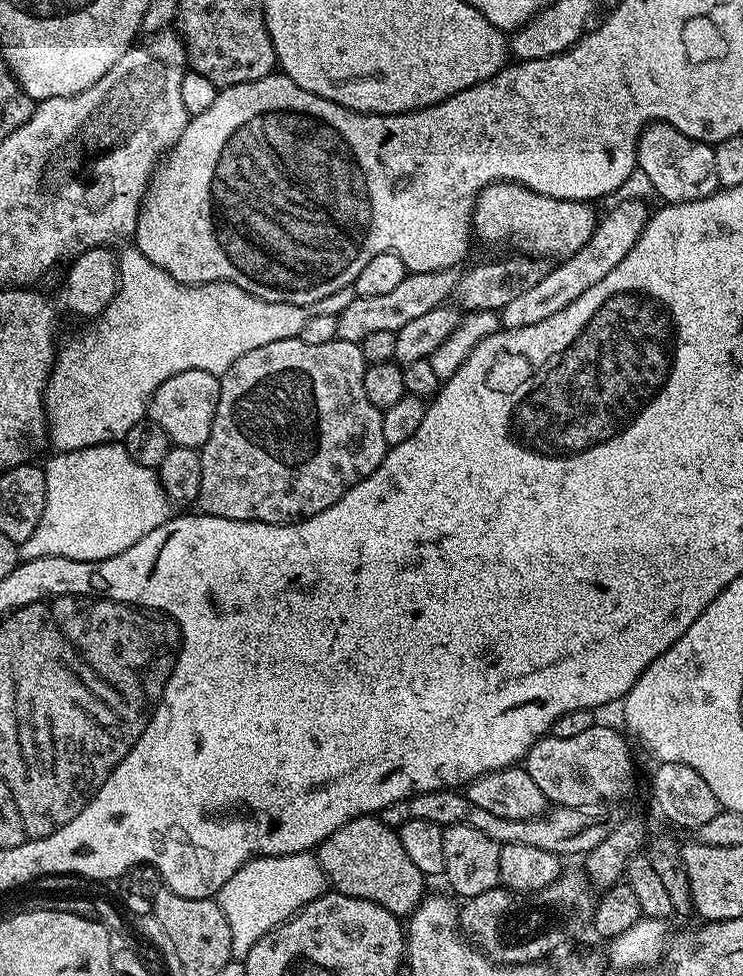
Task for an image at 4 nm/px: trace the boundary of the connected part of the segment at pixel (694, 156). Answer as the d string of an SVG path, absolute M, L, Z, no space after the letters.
M653 122L645 127L636 142L636 163L639 171L650 178L653 193L669 204L706 198L718 191L713 145L690 138L669 124Z

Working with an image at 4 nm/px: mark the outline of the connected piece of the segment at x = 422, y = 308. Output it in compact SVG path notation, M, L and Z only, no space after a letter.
M413 272L405 275L402 282L398 282L398 286L394 286L394 290L390 290L390 294L378 294L377 296L356 296L336 317L337 330L336 335L341 340L349 340L355 344L359 344L361 340L366 338L366 334L374 334L374 330L390 330L395 332L402 326L406 326L406 322L418 318L422 314L426 314L430 310L441 307L445 303L444 292L440 288L436 288L435 279L430 278L427 272Z

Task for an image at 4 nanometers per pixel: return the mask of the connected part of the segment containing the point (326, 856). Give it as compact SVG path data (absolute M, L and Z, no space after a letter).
M379 815L355 816L348 820L319 844L314 855L327 883L335 891L374 900L401 918L411 914L425 895L424 873L410 862L406 850L402 850L399 831L386 826Z

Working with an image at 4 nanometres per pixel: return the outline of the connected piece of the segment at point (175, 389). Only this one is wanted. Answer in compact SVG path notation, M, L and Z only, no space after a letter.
M182 370L166 378L148 400L147 419L158 422L166 430L172 444L199 449L210 434L212 420L216 416L216 403L220 397L220 382L215 372L206 370Z

